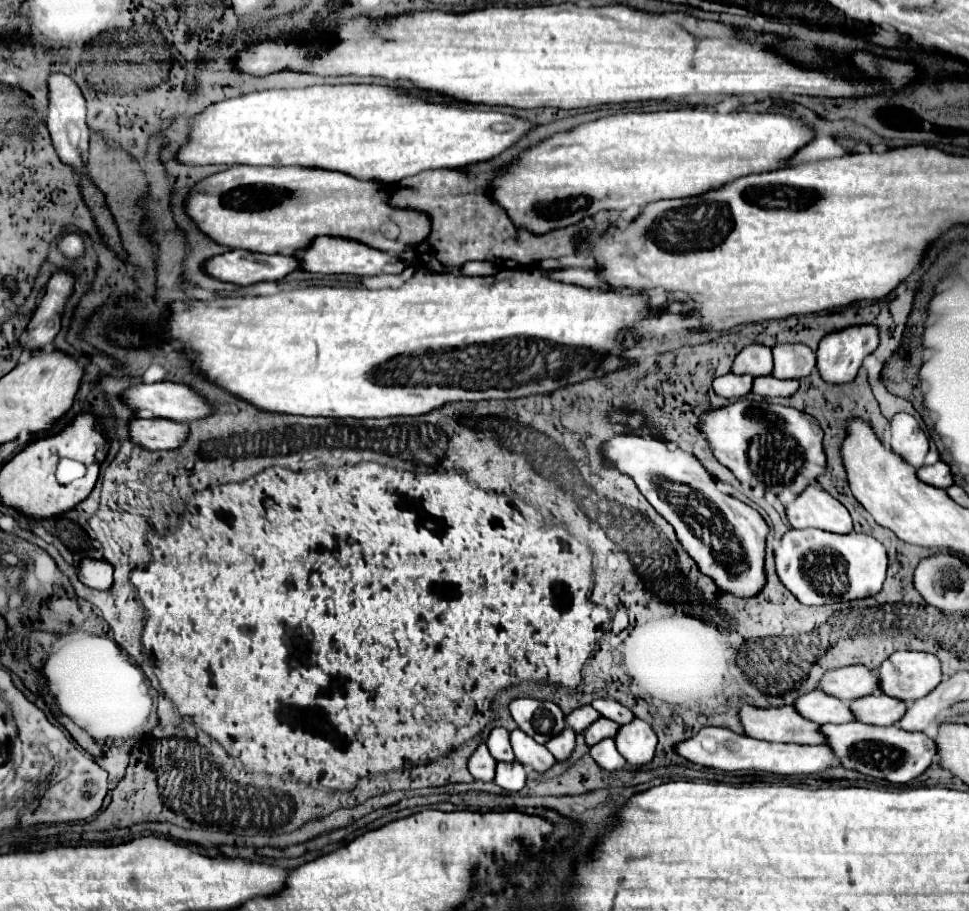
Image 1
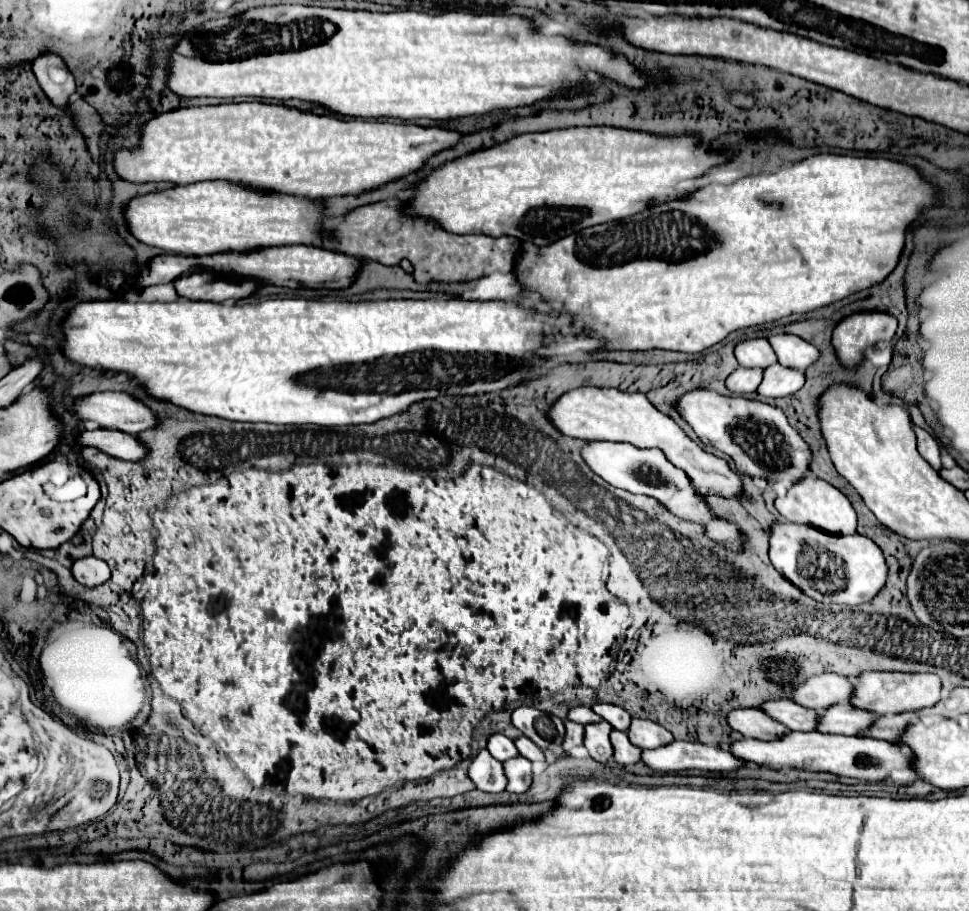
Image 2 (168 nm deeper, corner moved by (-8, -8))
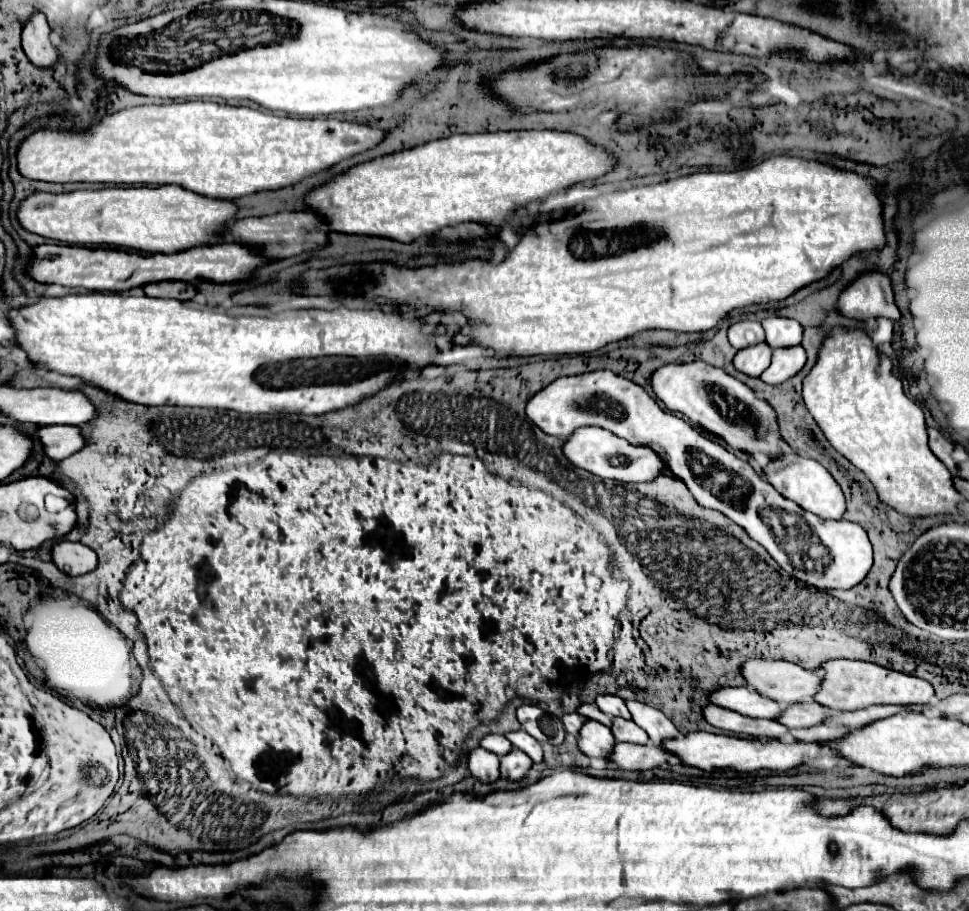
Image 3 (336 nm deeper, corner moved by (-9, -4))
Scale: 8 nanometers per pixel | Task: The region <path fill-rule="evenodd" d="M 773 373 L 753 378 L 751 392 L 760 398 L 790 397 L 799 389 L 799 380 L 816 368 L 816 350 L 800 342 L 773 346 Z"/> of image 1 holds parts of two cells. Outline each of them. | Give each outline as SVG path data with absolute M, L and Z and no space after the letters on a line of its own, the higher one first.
M782 342L773 346L773 376L801 380L816 368L816 350L800 342Z
M773 374L753 378L751 392L760 398L790 397L799 389L799 380L777 379Z

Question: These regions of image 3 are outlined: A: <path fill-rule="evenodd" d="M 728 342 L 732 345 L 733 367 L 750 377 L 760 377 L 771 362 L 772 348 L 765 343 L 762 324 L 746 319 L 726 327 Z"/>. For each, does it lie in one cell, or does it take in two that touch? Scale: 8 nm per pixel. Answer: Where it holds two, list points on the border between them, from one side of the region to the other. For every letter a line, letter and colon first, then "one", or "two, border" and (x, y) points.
A: two, border (764, 341), (761, 340), (734, 351)

